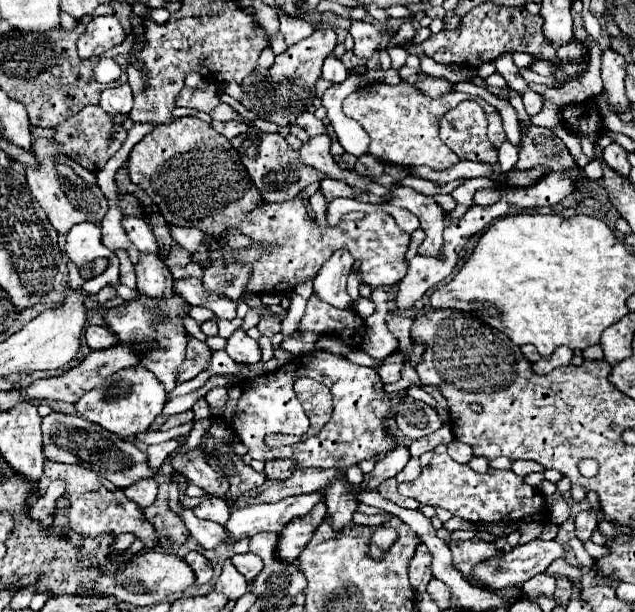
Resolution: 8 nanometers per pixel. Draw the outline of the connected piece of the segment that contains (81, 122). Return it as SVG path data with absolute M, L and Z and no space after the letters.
M89 105L83 111L79 111L77 115L71 115L65 123L61 123L57 127L57 133L55 133L59 149L67 157L77 161L81 167L85 167L93 173L105 167L105 163L119 151L125 137L127 137L127 131L121 125L115 125L113 117L107 115L99 105L95 105L95 107Z

